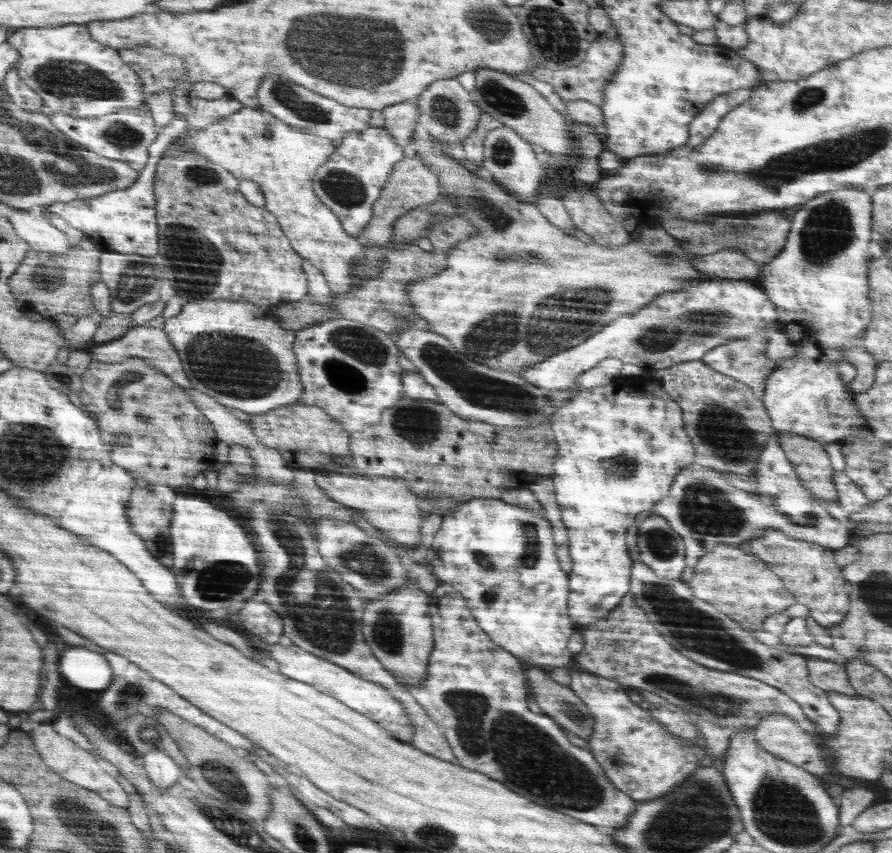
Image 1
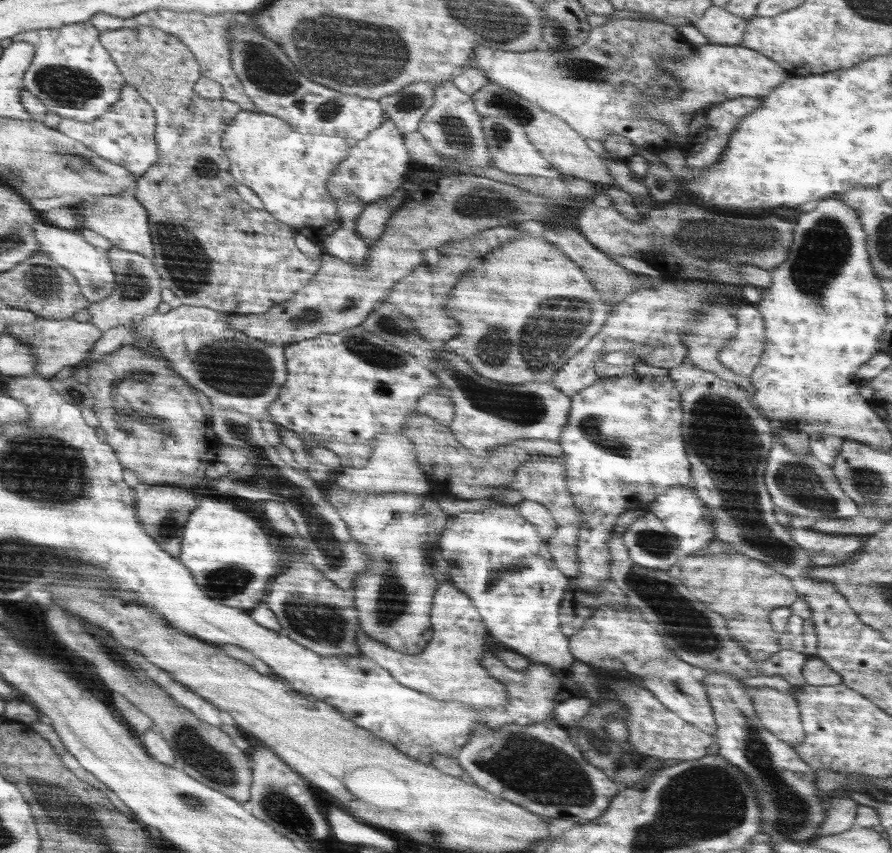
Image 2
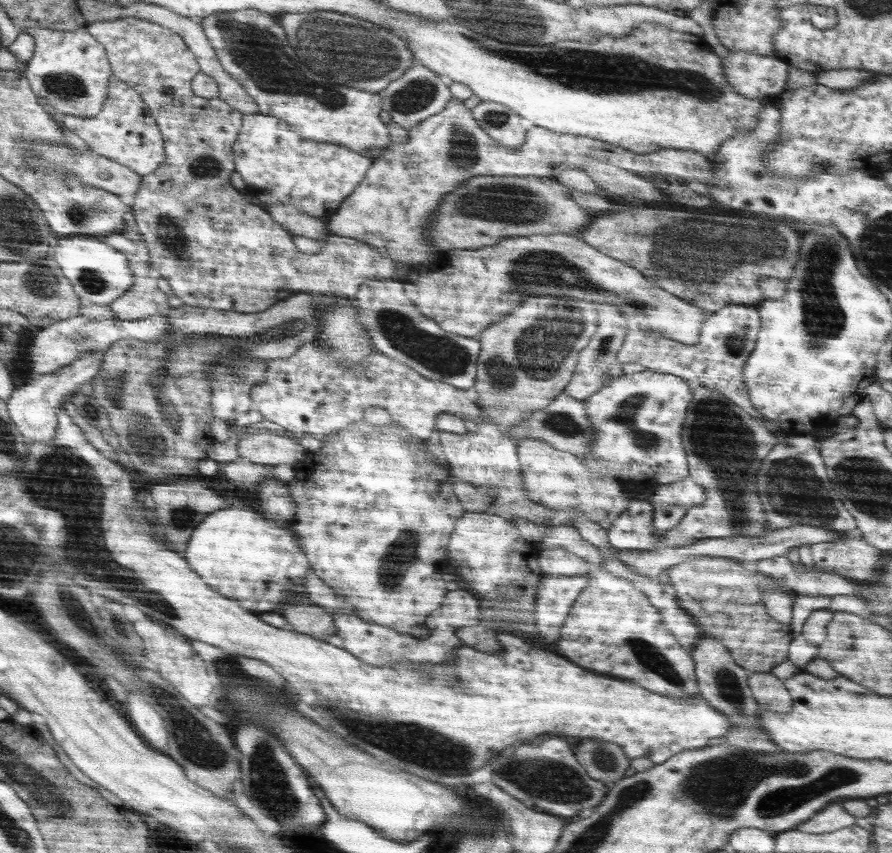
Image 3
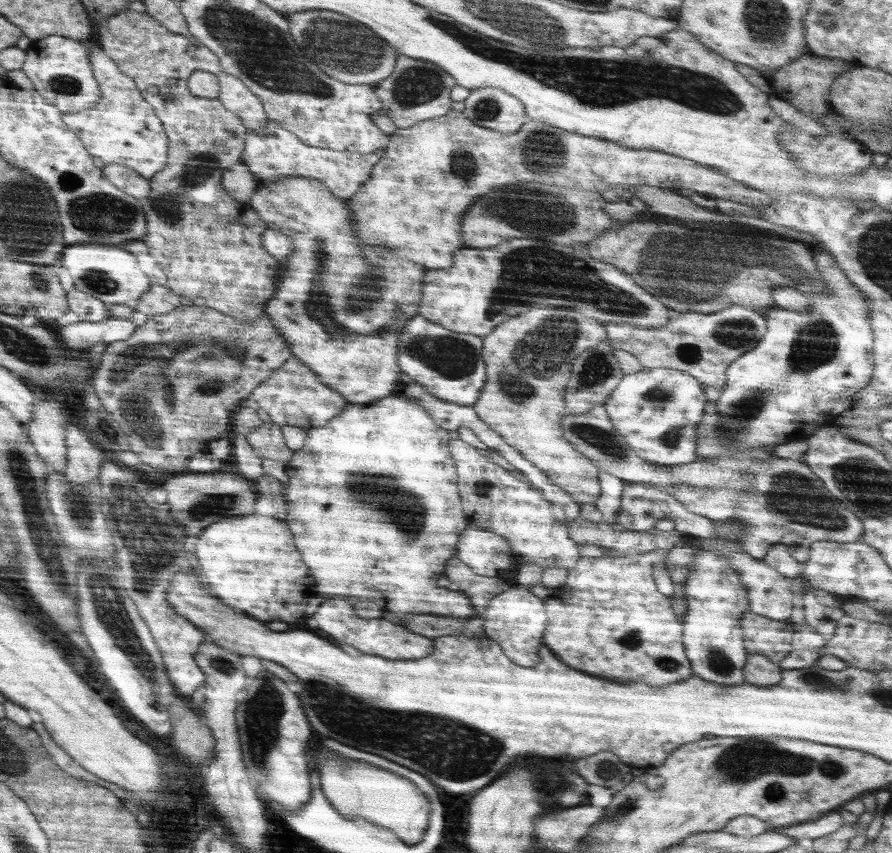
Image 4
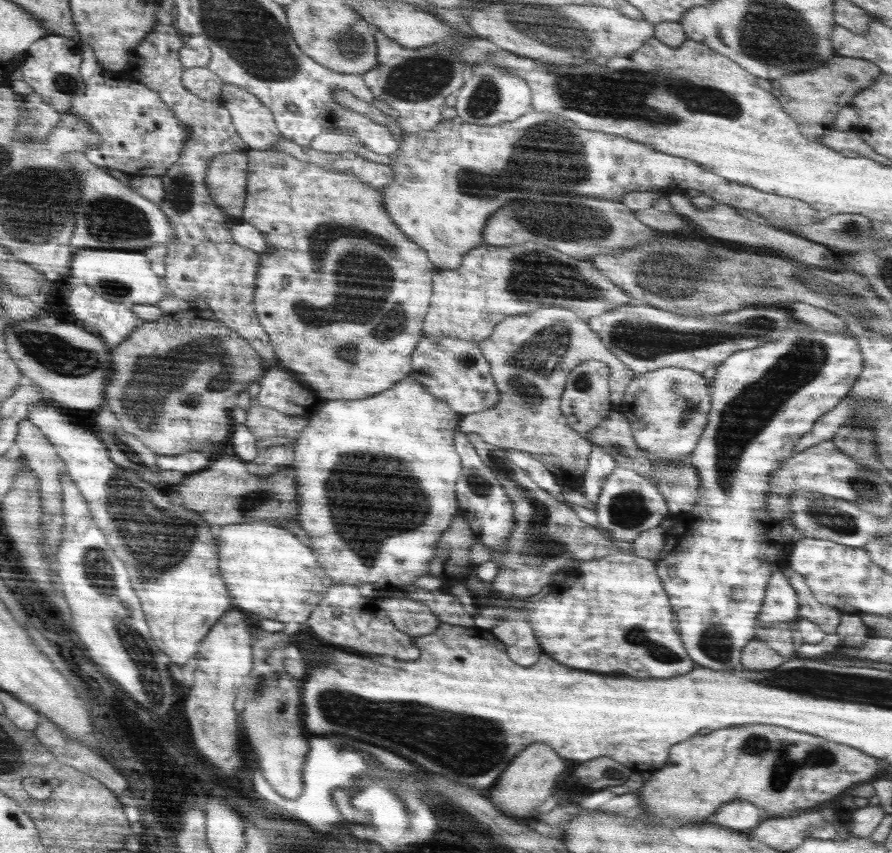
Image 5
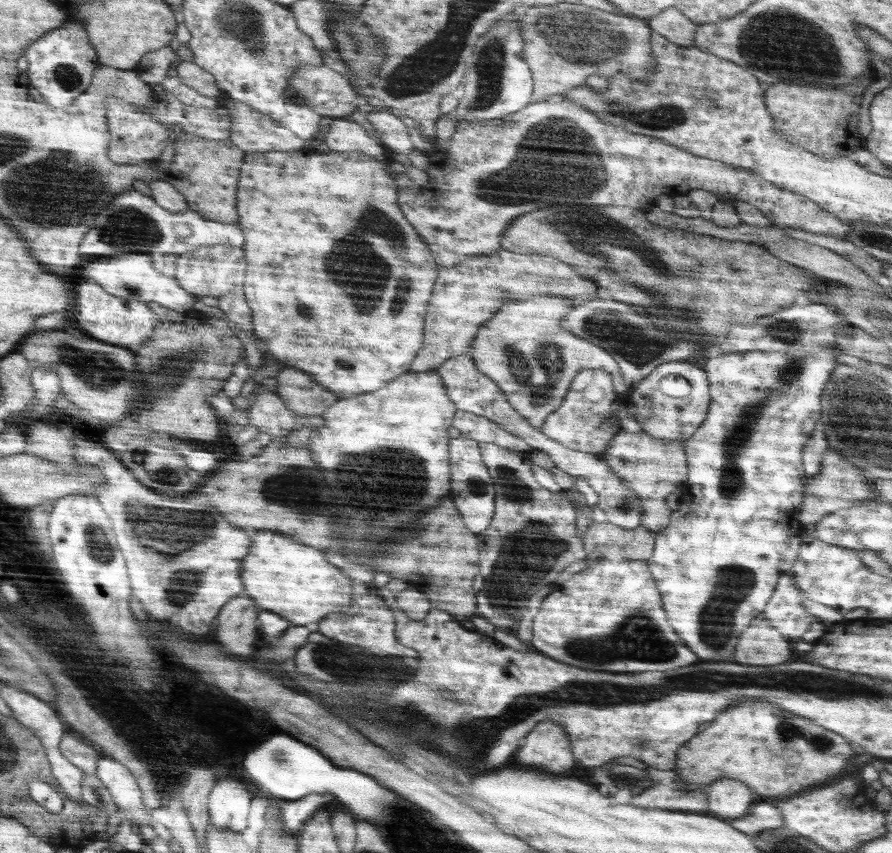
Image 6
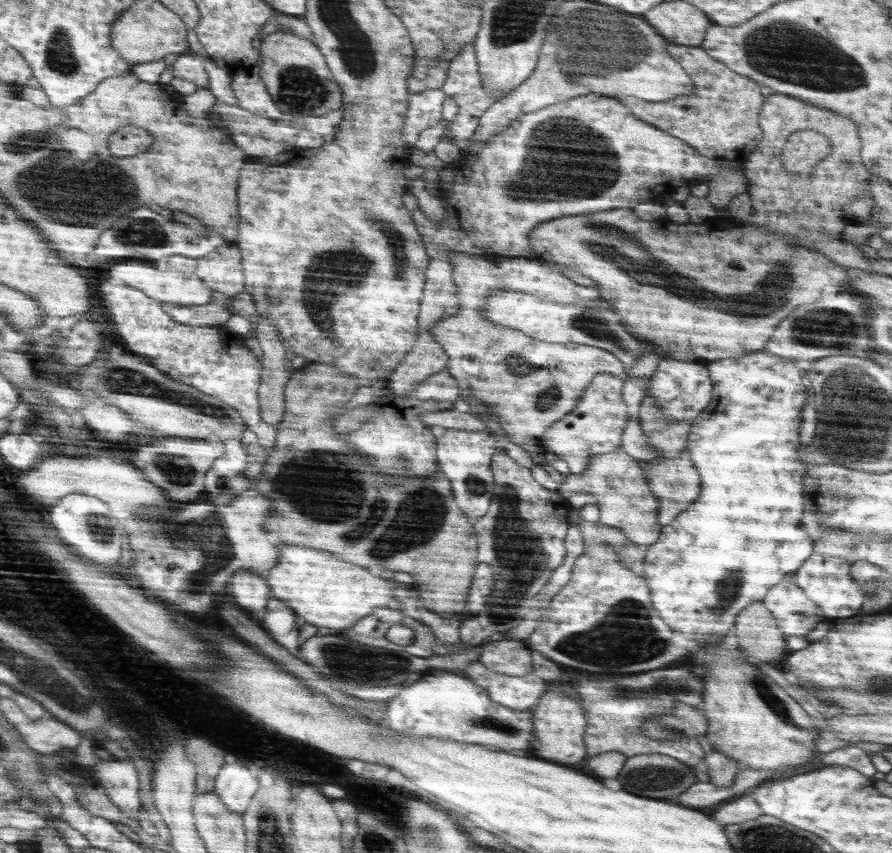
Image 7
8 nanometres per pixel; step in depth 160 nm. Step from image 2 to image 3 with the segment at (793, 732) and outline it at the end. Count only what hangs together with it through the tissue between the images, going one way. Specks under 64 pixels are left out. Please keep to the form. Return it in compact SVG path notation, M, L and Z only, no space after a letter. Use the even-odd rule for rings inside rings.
M749 673L747 683L760 709L785 713L792 708L793 698L784 686L783 680L772 673Z

